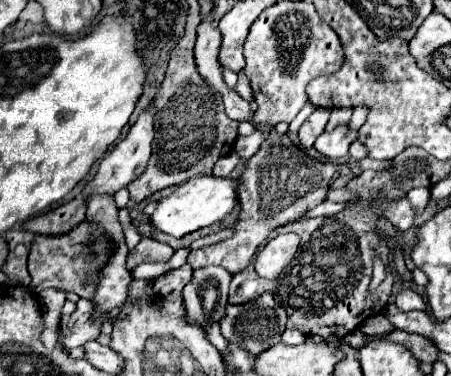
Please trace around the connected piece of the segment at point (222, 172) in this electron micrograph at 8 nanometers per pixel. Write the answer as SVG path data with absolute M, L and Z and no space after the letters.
M228 154L228 156L220 158L220 160L214 164L214 172L212 172L212 174L226 178L226 176L230 176L230 172L232 172L236 166L238 166L238 156L236 156L236 154Z

